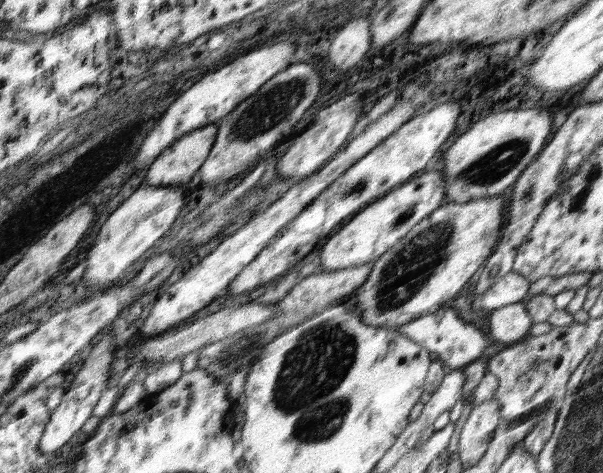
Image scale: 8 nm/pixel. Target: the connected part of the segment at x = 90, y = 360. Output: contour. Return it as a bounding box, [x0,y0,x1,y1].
[38,335,116,456]

